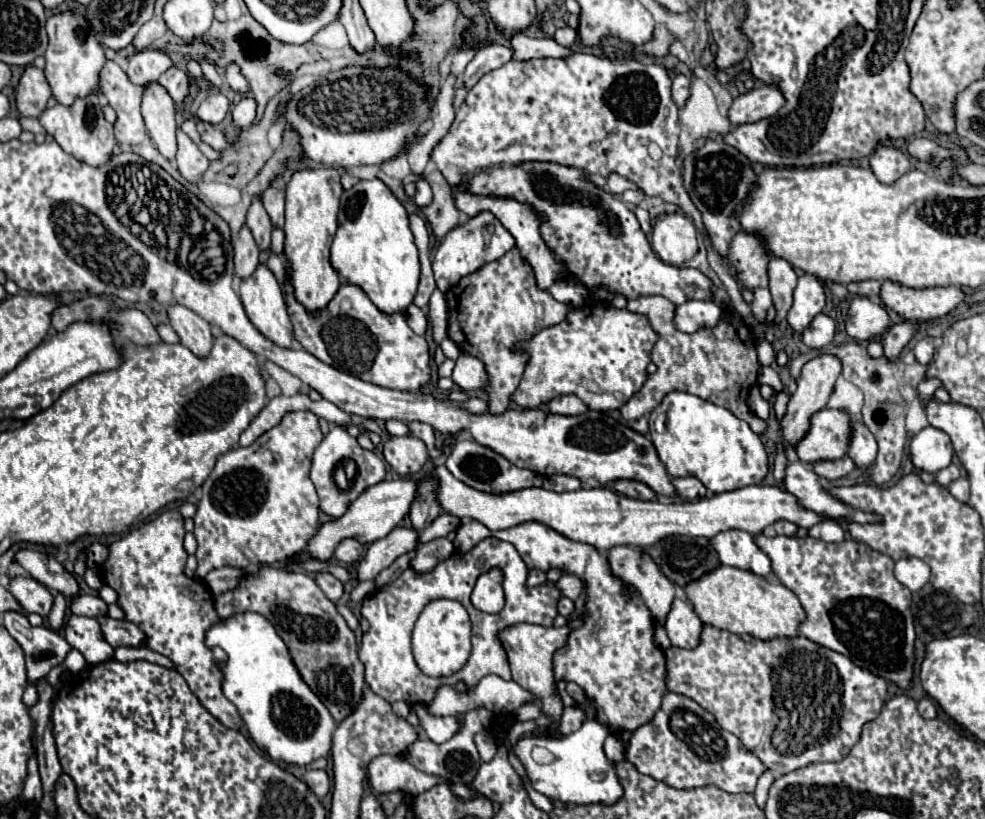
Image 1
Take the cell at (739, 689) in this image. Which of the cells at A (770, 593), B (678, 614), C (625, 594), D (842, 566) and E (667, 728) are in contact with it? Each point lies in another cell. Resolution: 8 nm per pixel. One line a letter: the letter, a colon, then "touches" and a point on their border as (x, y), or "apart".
A: touches (723, 629)
B: touches (691, 648)
C: touches (666, 671)
D: touches (845, 656)
E: touches (722, 726)

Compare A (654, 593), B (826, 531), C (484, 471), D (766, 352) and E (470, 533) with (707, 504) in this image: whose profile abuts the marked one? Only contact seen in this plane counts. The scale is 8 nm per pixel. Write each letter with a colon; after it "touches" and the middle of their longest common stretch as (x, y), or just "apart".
A: touches (623, 544)
B: touches (815, 523)
C: touches (482, 490)
D: apart
E: touches (476, 520)

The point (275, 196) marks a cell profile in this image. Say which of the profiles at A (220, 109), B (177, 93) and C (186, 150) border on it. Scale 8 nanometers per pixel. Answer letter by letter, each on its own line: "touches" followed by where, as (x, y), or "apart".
A: apart
B: apart
C: apart

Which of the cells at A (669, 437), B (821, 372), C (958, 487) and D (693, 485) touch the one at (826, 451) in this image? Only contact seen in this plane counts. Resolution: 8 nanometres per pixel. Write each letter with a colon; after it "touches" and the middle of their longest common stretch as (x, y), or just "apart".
A: apart
B: touches (808, 427)
C: apart
D: apart

